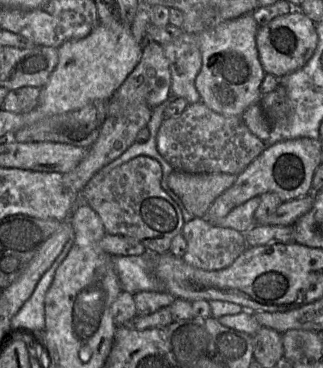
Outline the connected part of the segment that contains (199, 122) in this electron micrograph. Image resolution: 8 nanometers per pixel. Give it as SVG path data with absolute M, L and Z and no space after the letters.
M202 101L177 117L165 118L157 132L157 150L175 169L188 173L240 174L266 148L239 117L214 112Z

